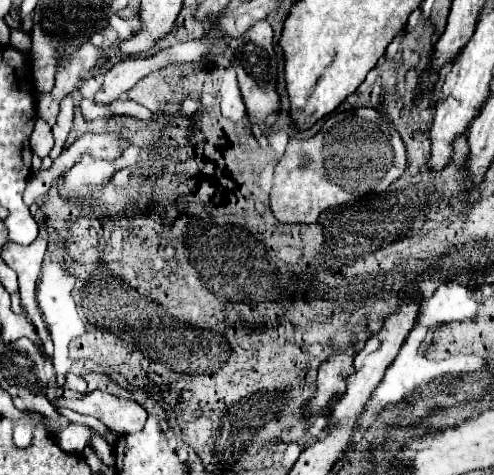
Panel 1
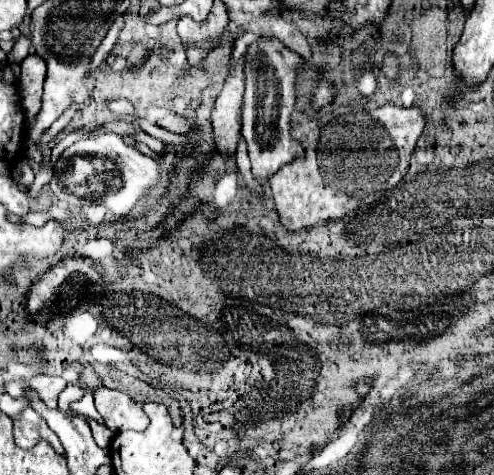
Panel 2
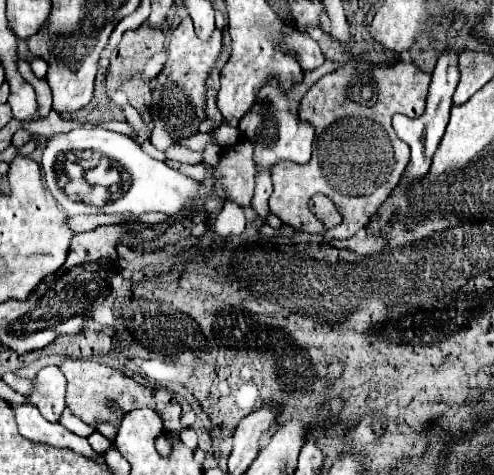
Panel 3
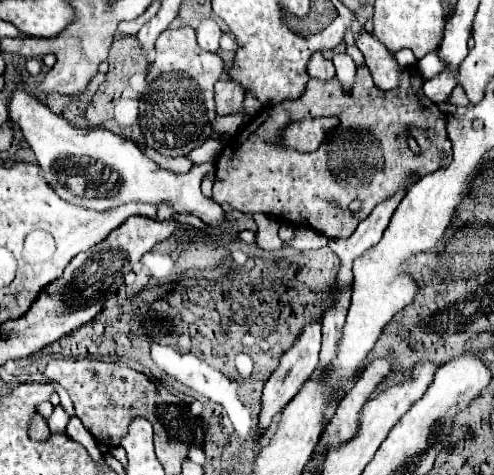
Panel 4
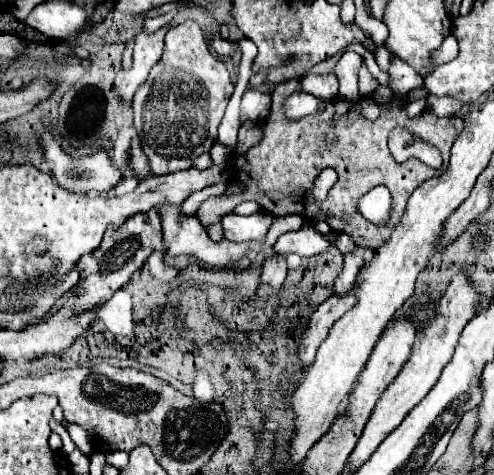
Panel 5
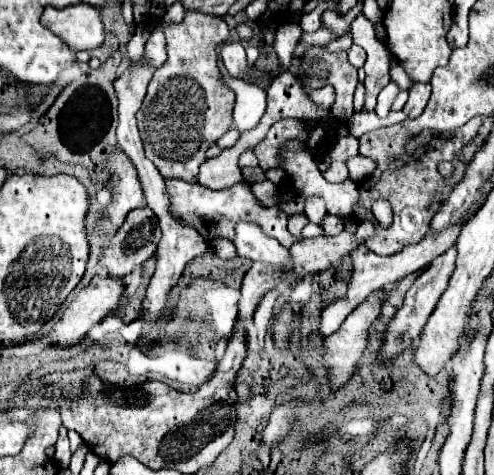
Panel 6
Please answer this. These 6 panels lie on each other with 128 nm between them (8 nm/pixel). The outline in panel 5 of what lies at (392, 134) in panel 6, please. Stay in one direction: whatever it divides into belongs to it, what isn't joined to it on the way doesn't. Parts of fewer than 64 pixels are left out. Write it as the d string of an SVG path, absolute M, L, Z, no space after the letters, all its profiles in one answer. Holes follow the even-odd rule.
M298 80L282 82L272 92L272 110L270 116L262 122L264 124L264 136L262 142L254 148L250 148L244 156L232 156L232 178L242 182L246 186L244 194L240 196L210 196L200 208L198 208L198 220L204 226L210 226L214 222L220 222L224 214L234 212L234 208L244 200L256 200L260 206L270 212L272 216L286 216L286 214L300 214L308 222L324 220L334 232L352 232L354 240L360 248L366 250L378 250L382 244L386 244L400 222L400 218L406 212L406 202L410 194L428 178L441 175L448 165L448 153L458 134L464 130L464 120L458 116L450 118L438 118L430 110L422 110L418 116L408 118L406 116L406 102L392 100L382 106L382 116L374 122L366 120L360 112L358 104L346 102L346 100L328 100L324 102L324 108L316 112L316 116L304 116L304 120L286 120L286 116L280 116L280 104L284 102L284 96L288 92L300 90ZM394 128L406 128L410 130L418 140L432 144L440 150L444 158L444 166L432 171L418 158L410 158L402 164L398 164L390 150L388 150L388 134ZM322 168L336 168L338 170L338 182L328 192L328 198L318 206L312 198L312 184L314 178ZM384 184L392 194L392 216L388 224L374 226L362 214L356 210L358 200L370 192L374 186Z

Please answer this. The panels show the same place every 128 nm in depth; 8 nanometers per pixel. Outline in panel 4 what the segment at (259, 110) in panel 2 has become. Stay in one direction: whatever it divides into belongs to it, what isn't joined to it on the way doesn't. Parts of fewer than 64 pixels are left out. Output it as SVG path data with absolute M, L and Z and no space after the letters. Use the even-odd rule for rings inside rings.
M336 54L332 58L332 62L334 62L336 77L339 79L344 90L352 90L354 76L356 76L356 64L350 58L350 54ZM336 117L323 118L306 118L297 121L296 124L290 124L290 128L286 128L282 132L284 136L284 144L296 150L304 150L304 152L312 152L316 150L330 134L332 128L336 128L339 120ZM254 214L254 220L258 224L256 244L262 250L280 250L282 248L282 240L278 238L280 222L274 216L268 216L268 214Z

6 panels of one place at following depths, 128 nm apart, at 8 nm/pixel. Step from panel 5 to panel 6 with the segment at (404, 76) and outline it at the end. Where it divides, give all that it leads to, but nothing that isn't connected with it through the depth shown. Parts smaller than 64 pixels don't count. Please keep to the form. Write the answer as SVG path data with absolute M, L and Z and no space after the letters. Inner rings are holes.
M416 82L412 88L410 88L410 98L404 106L404 114L408 118L414 118L414 116L420 116L426 102L430 98L430 84L422 84L422 82Z

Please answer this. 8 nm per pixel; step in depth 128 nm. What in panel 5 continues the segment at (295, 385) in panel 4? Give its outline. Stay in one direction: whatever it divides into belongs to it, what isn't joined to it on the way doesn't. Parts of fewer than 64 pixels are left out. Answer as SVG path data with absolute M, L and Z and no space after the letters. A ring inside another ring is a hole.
M354 282L354 286L346 294L334 294L334 296L330 296L310 316L308 328L302 334L302 344L300 344L300 350L298 350L304 368L308 368L312 364L318 346L328 336L328 332L334 326L334 322L338 318L342 318L344 312L348 312L350 308L354 308L354 304L356 304L356 290L358 290L358 284Z

